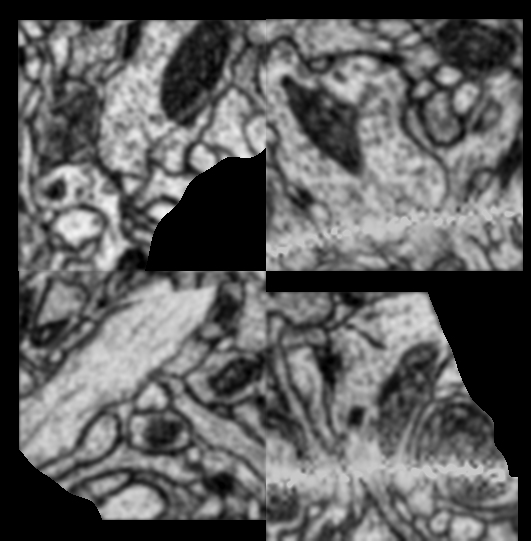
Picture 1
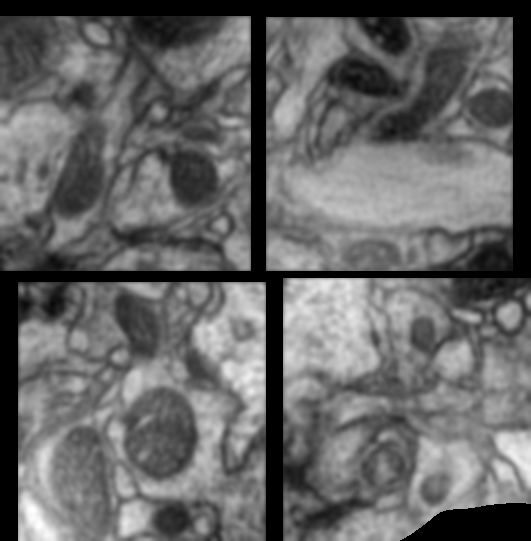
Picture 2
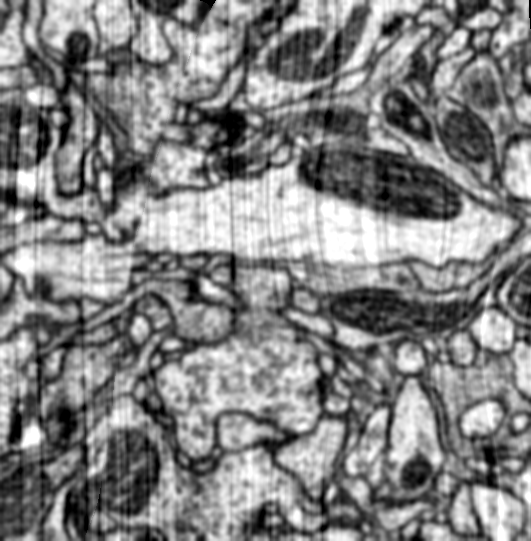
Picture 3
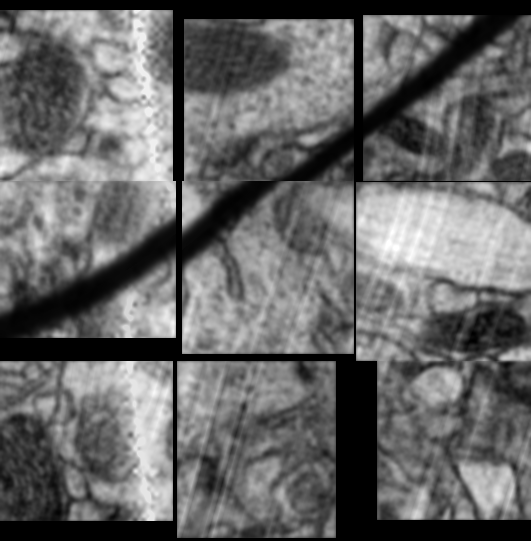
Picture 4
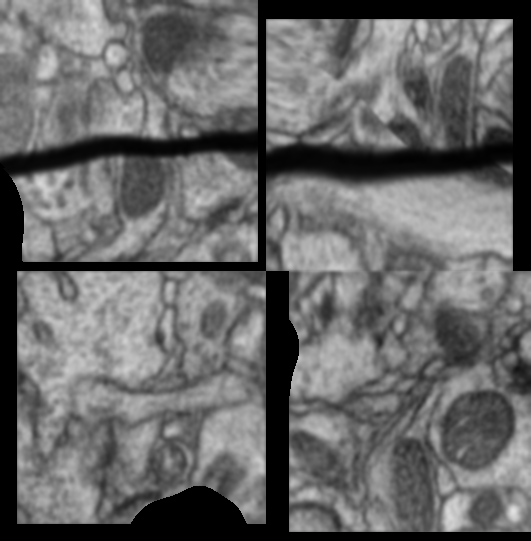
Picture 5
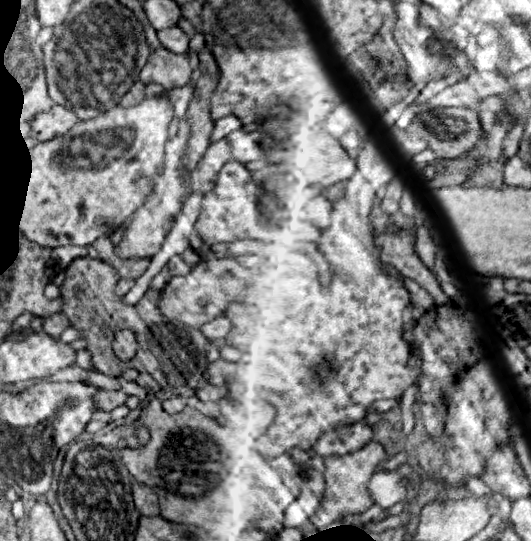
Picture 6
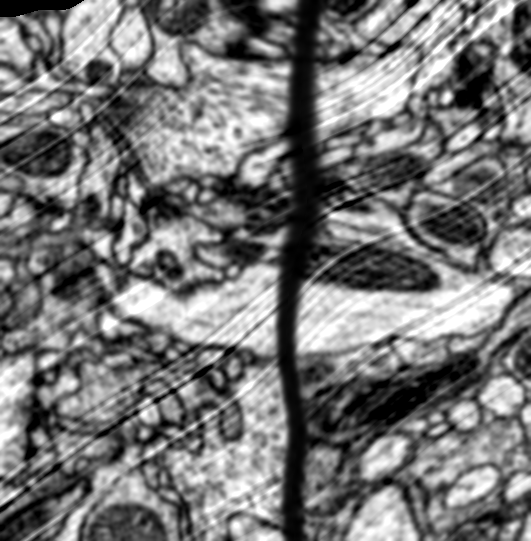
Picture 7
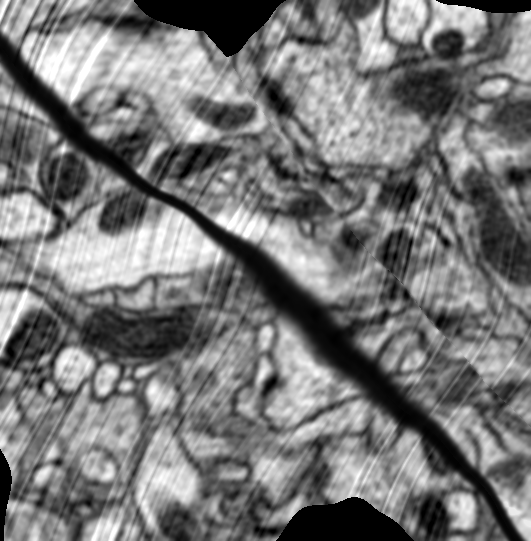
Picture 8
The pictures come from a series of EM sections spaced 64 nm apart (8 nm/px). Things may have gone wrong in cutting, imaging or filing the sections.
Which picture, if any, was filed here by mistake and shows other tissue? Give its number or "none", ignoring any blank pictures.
none

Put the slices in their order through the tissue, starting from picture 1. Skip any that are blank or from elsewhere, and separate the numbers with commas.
1, 6, 4, 2, 5, 8, 7, 3

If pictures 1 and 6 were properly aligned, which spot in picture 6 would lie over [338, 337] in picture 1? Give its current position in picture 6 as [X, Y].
[89, 241]

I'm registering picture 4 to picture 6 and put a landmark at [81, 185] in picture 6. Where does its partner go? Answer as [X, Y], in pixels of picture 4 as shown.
[37, 199]

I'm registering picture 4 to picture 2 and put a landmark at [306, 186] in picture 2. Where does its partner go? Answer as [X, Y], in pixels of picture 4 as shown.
[321, 195]

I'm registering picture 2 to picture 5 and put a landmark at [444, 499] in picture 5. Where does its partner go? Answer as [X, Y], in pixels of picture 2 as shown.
[123, 501]

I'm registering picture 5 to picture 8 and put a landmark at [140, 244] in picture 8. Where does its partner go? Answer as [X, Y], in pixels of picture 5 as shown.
[492, 215]

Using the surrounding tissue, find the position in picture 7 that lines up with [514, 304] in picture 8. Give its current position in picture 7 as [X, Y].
[78, 328]

